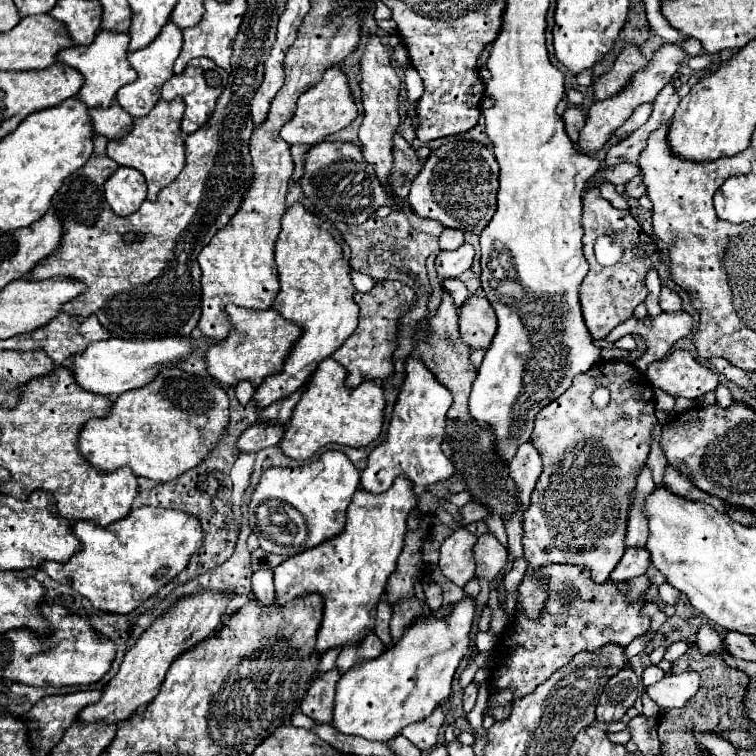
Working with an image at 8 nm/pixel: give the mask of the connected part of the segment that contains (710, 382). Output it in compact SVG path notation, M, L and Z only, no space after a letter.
M673 351L667 359L655 361L647 367L649 381L673 397L697 399L717 385L717 375L699 363L689 351Z

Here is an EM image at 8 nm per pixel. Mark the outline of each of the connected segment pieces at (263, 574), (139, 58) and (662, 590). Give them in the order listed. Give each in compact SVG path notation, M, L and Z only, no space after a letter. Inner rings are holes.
M259 569L253 573L253 597L261 597L261 603L275 601L273 569Z
M169 21L161 29L161 33L157 35L155 41L151 41L145 49L139 49L137 53L129 53L129 63L137 71L137 79L117 91L117 101L131 117L135 117L135 119L145 117L155 107L155 103L161 97L161 85L173 75L173 63L179 57L181 45L183 45L181 29Z
M663 583L661 587L659 587L659 597L667 603L667 605L675 605L677 603L677 599L679 599L679 591L677 589L673 589L671 585L667 585L667 583Z

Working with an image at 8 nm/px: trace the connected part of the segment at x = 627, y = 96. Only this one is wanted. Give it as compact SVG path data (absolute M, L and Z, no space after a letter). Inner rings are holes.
M663 43L657 51L653 51L651 59L647 61L645 67L641 67L637 73L631 75L629 83L613 97L605 99L605 101L599 101L599 103L593 103L591 109L589 109L589 117L587 117L587 125L583 127L581 131L581 137L579 137L579 145L577 149L583 151L583 153L589 153L589 151L599 151L605 141L613 135L613 131L623 125L631 113L641 105L641 103L651 103L659 91L671 81L671 77L677 73L677 69L681 67L681 63L685 61L687 53L683 51L681 43Z

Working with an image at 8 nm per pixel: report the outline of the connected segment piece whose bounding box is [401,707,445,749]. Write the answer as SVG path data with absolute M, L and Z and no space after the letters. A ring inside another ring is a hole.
M437 707L425 721L407 725L401 731L401 735L407 737L419 749L431 749L437 743L437 733L439 733L439 727L443 725L443 721L445 721L445 713L441 707Z

